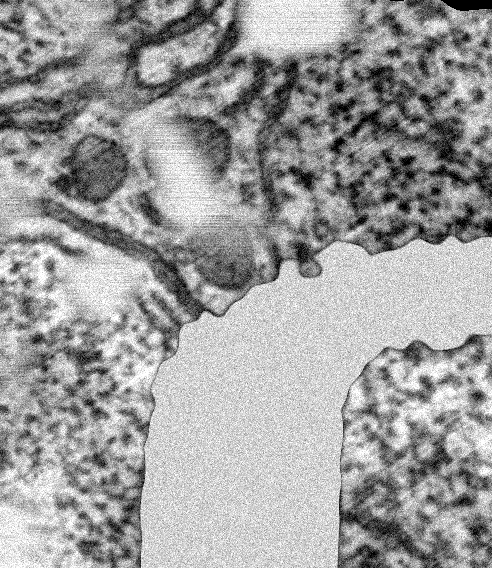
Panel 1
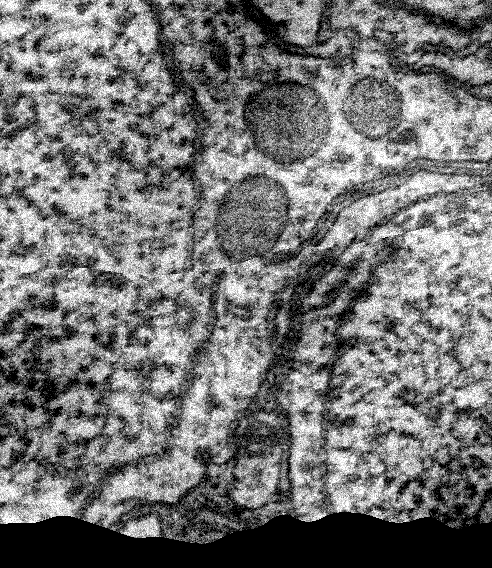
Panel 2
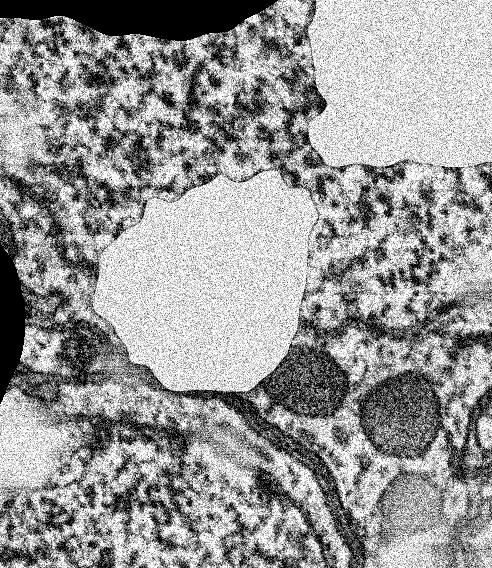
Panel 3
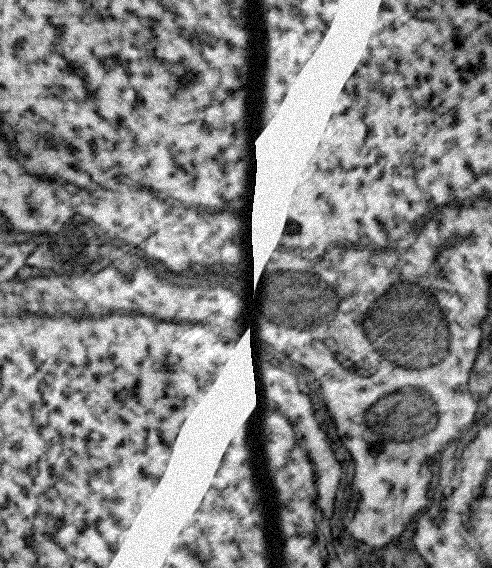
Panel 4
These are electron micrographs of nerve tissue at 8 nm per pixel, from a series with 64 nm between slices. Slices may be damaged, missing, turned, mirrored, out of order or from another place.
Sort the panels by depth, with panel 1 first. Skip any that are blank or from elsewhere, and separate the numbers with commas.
1, 4, 3, 2

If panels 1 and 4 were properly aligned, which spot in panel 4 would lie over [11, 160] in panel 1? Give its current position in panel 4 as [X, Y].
[394, 499]

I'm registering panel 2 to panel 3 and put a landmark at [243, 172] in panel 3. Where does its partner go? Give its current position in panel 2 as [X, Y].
[76, 280]

